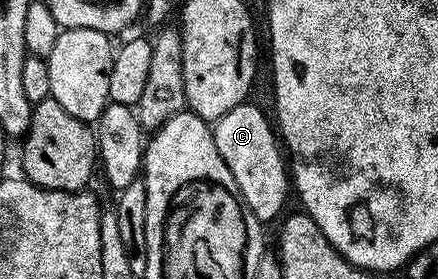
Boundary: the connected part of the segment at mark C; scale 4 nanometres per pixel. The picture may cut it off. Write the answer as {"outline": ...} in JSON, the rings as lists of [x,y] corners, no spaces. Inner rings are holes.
{"outline":[[[253,102],[237,104],[232,110],[228,110],[228,114],[213,121],[212,131],[216,150],[220,150],[224,166],[232,170],[232,178],[236,178],[236,186],[240,186],[240,194],[248,210],[252,210],[252,214],[260,221],[269,222],[279,215],[278,220],[283,215],[282,207],[286,204],[288,164],[279,137],[272,127],[271,117],[260,111]]]}

